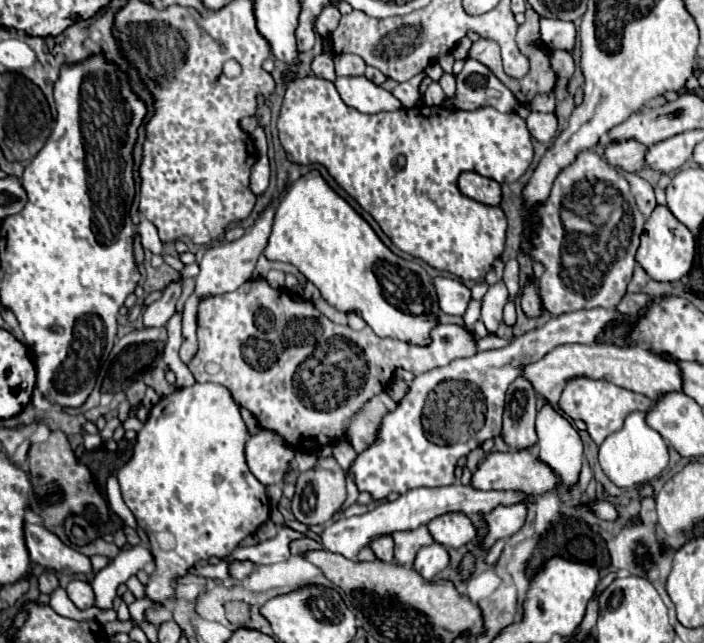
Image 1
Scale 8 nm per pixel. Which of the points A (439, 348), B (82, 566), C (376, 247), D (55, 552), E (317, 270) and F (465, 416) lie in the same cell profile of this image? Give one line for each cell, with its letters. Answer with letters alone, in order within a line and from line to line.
A
B D
C E
F

